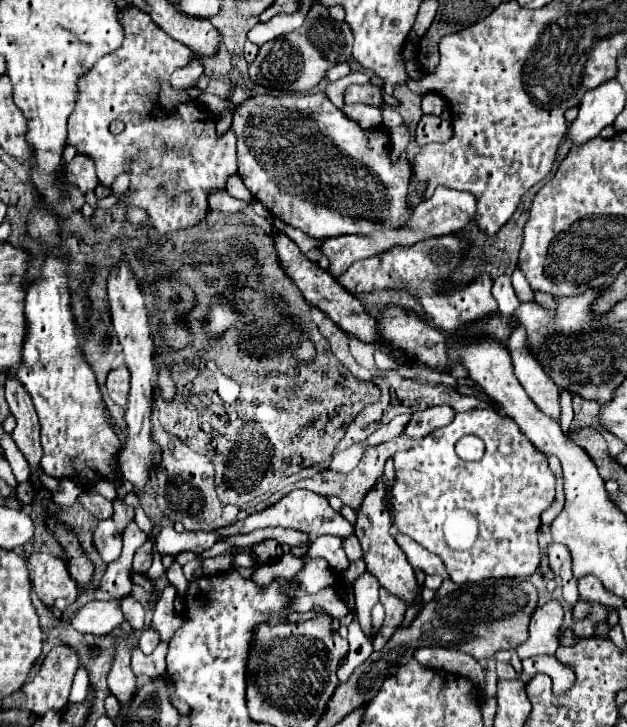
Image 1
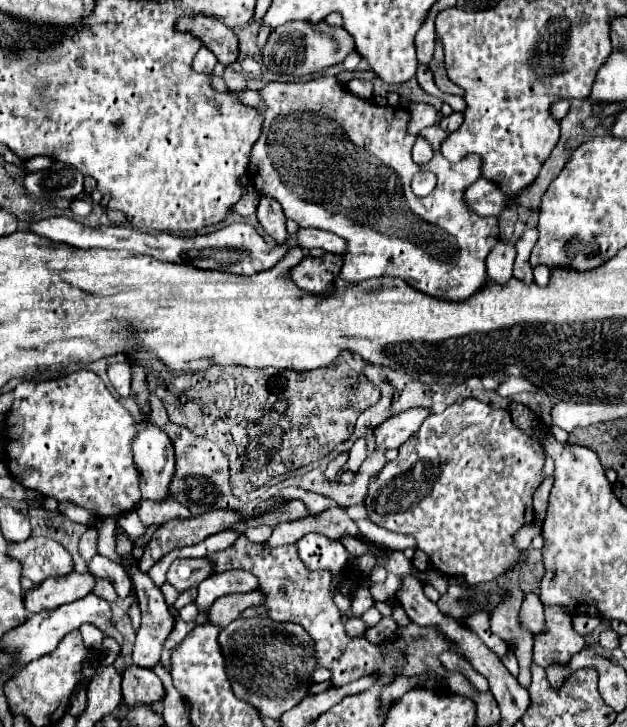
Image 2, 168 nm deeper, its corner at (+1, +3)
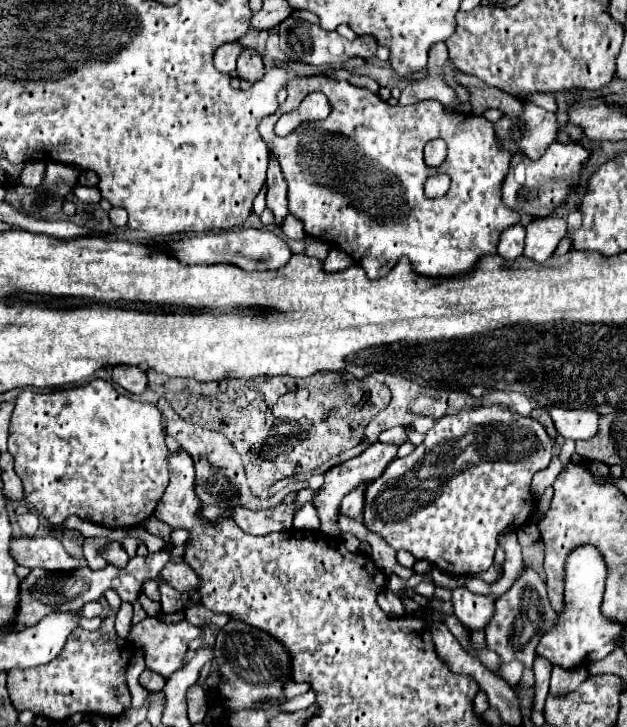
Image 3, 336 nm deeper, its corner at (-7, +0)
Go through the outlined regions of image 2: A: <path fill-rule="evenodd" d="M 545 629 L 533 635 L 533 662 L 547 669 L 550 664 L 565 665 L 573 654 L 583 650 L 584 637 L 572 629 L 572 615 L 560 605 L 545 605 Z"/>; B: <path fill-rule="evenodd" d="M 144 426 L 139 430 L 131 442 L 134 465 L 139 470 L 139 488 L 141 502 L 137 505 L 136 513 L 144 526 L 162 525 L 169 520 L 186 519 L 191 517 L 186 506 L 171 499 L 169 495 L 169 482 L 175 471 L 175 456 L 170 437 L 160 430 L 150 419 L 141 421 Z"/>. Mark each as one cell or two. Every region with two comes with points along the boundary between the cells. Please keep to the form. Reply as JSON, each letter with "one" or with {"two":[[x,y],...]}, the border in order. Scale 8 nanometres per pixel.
{"A":"one","B":{"two":[[169,498],[167,497],[156,502],[150,499],[141,499]]}}

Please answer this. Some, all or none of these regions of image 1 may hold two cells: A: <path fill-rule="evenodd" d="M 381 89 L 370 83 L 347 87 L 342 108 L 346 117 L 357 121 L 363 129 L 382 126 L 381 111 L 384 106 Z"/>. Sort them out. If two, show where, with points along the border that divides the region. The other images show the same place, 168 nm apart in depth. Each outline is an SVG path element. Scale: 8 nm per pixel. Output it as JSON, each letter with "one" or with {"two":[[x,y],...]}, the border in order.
{"A":{"two":[[344,104],[368,103],[381,107]]}}

